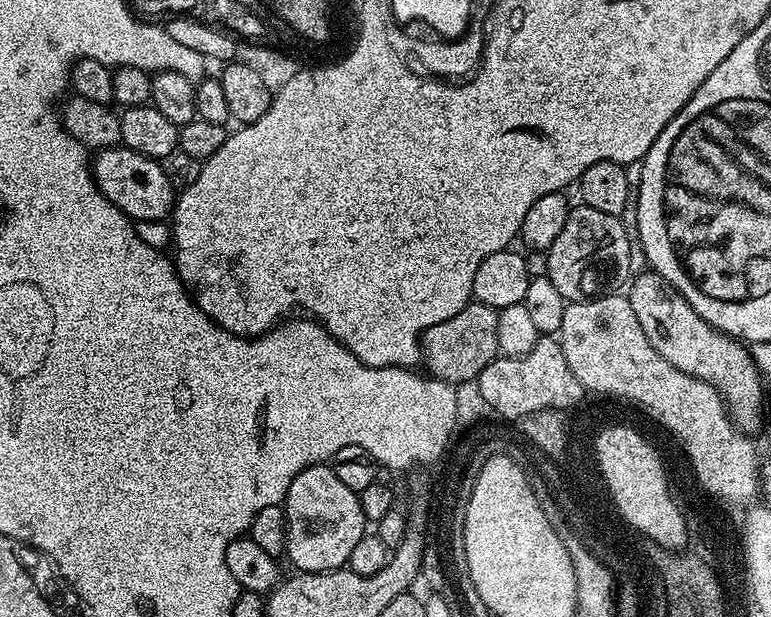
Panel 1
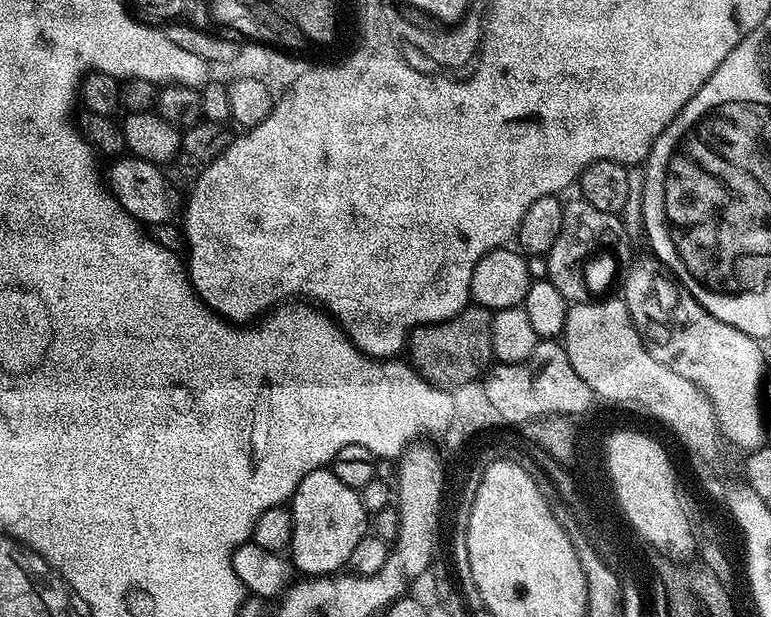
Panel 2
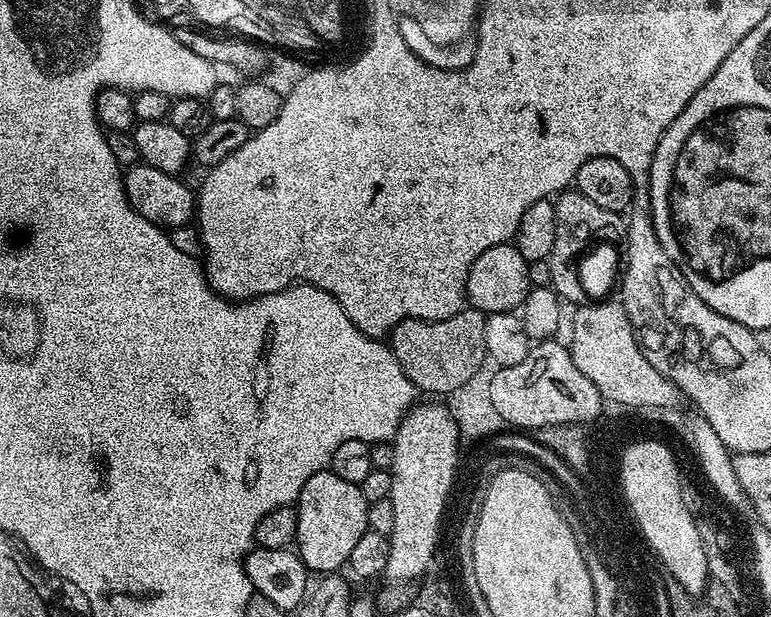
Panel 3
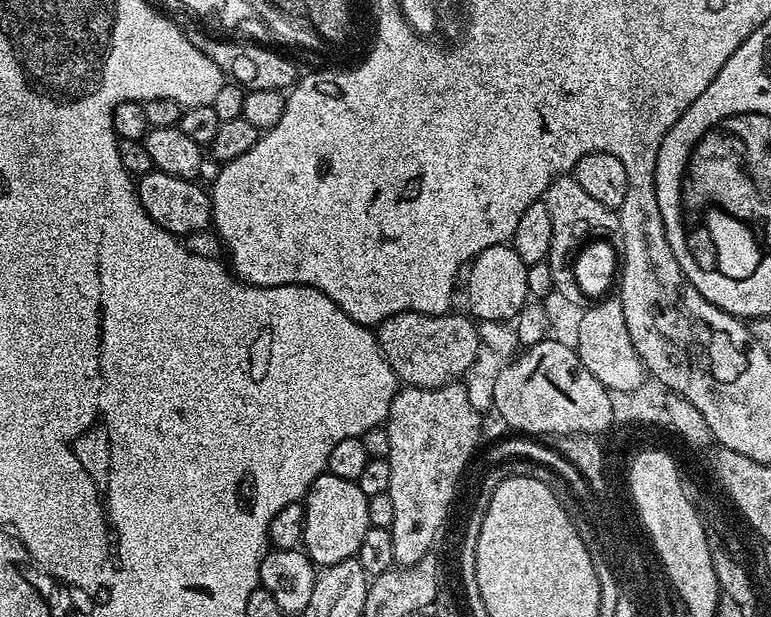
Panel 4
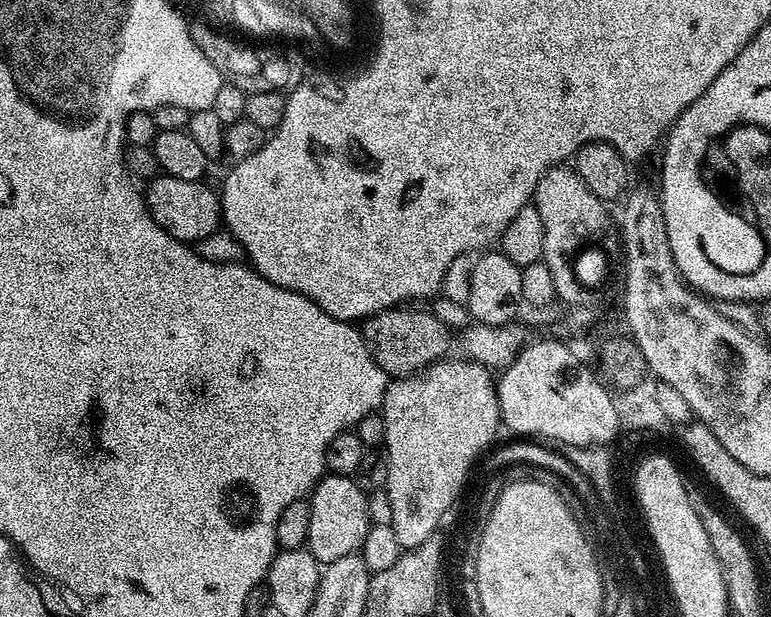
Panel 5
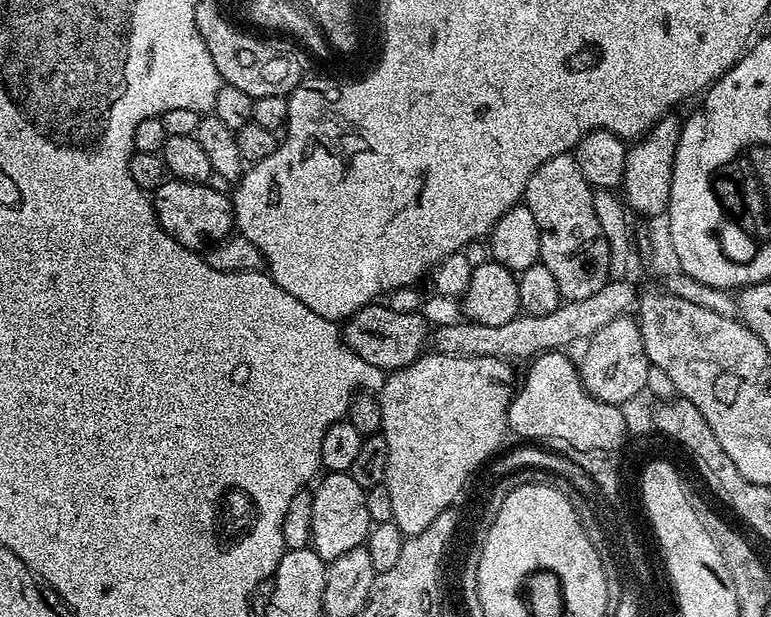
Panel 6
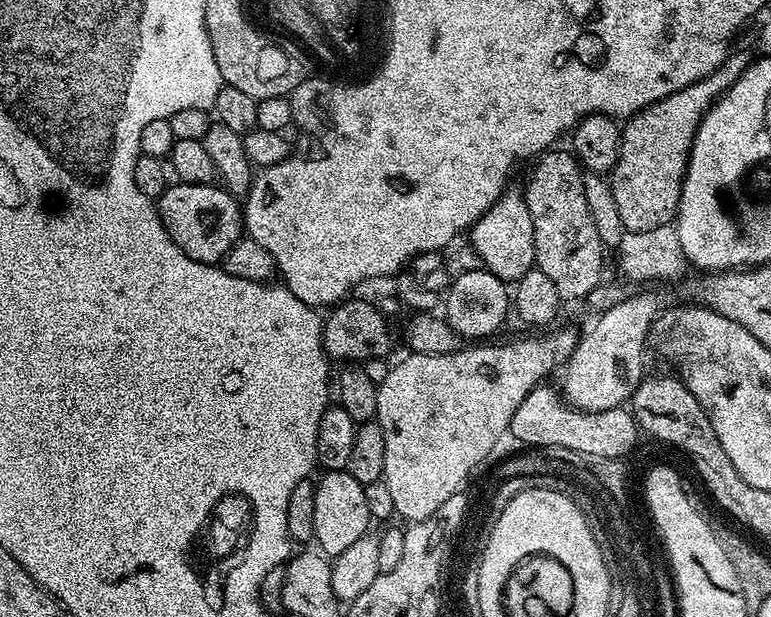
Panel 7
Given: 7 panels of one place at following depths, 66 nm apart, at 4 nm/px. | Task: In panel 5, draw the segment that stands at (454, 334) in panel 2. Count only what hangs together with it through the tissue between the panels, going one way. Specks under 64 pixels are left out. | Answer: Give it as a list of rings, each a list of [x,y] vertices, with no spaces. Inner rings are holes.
[[[416,306],[384,308],[363,321],[364,343],[372,351],[378,366],[390,378],[413,376],[431,364],[445,359],[454,348],[454,336],[432,312],[419,312]]]

